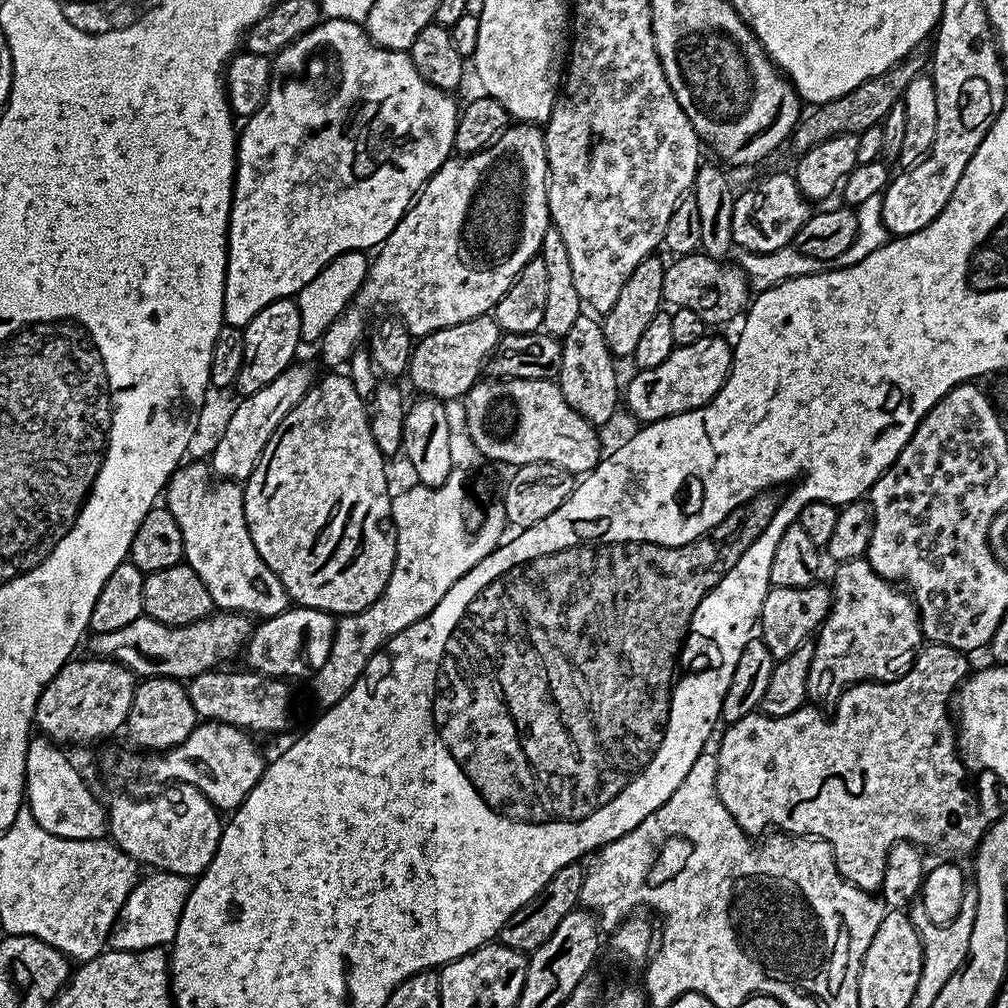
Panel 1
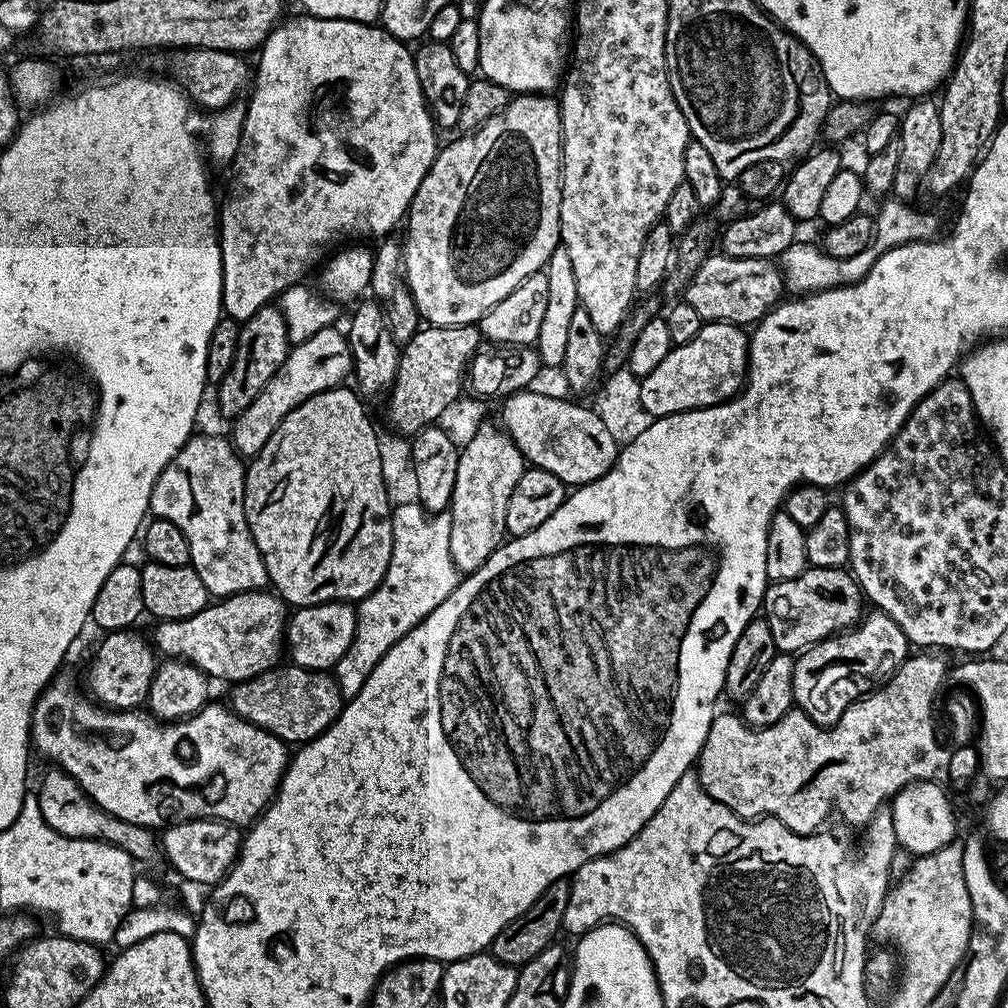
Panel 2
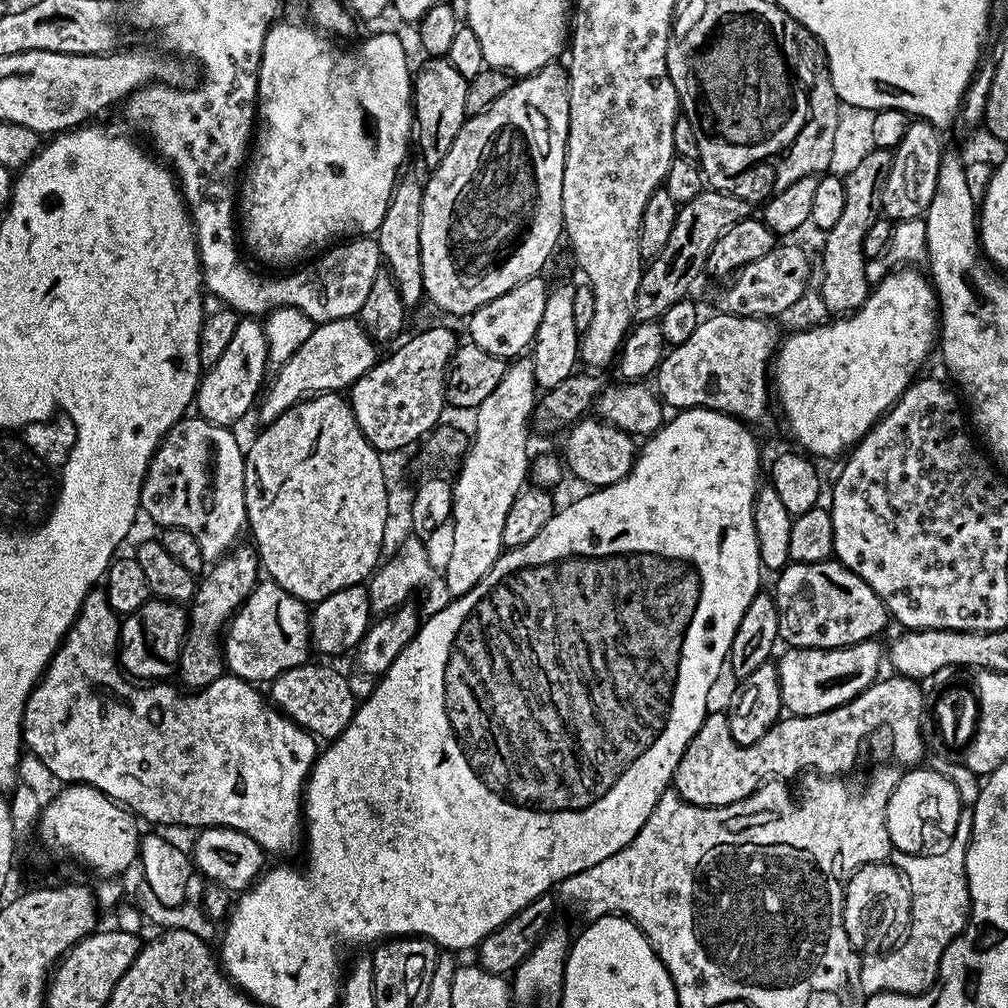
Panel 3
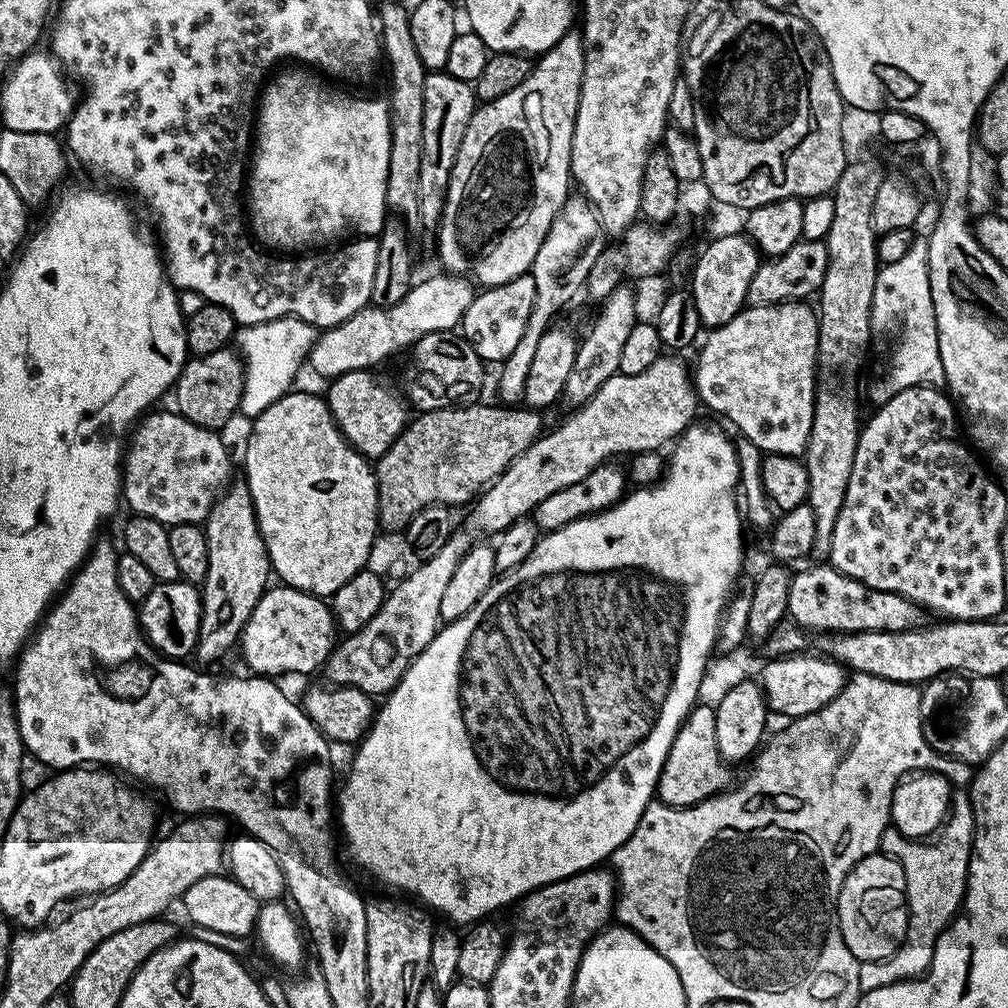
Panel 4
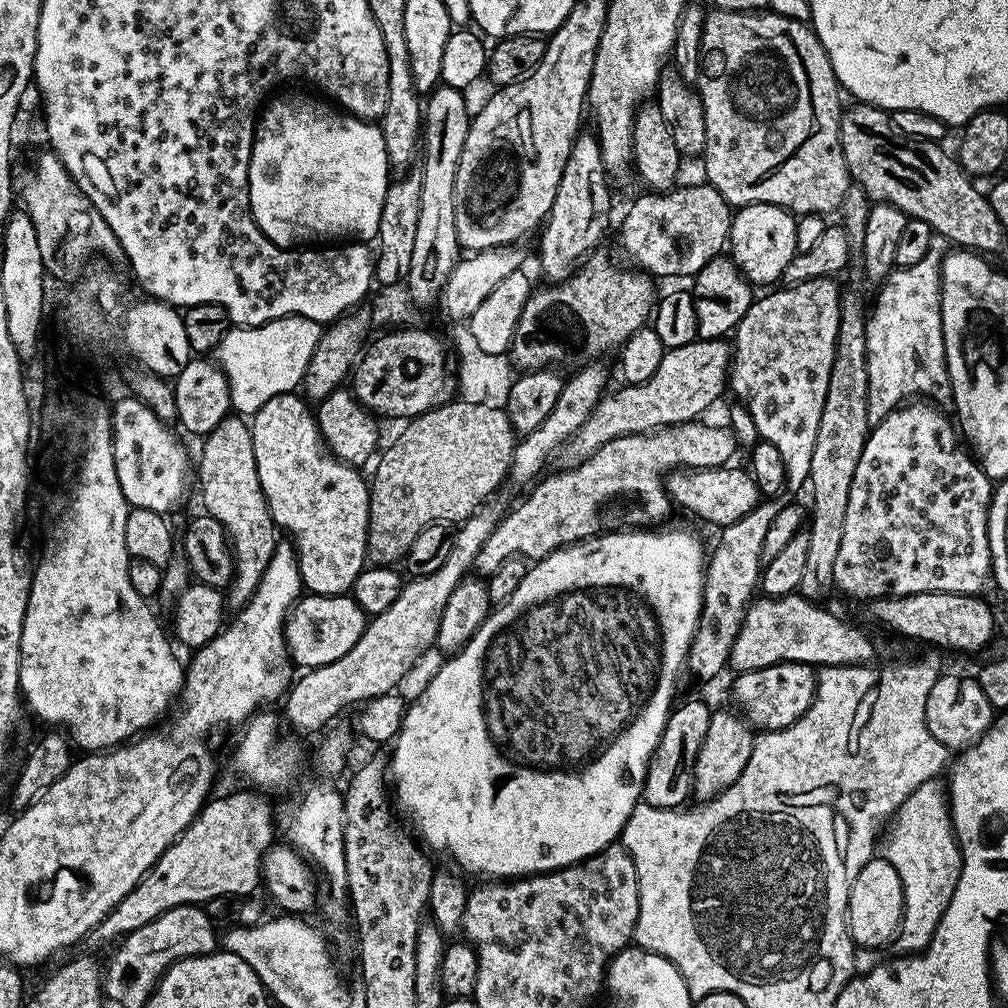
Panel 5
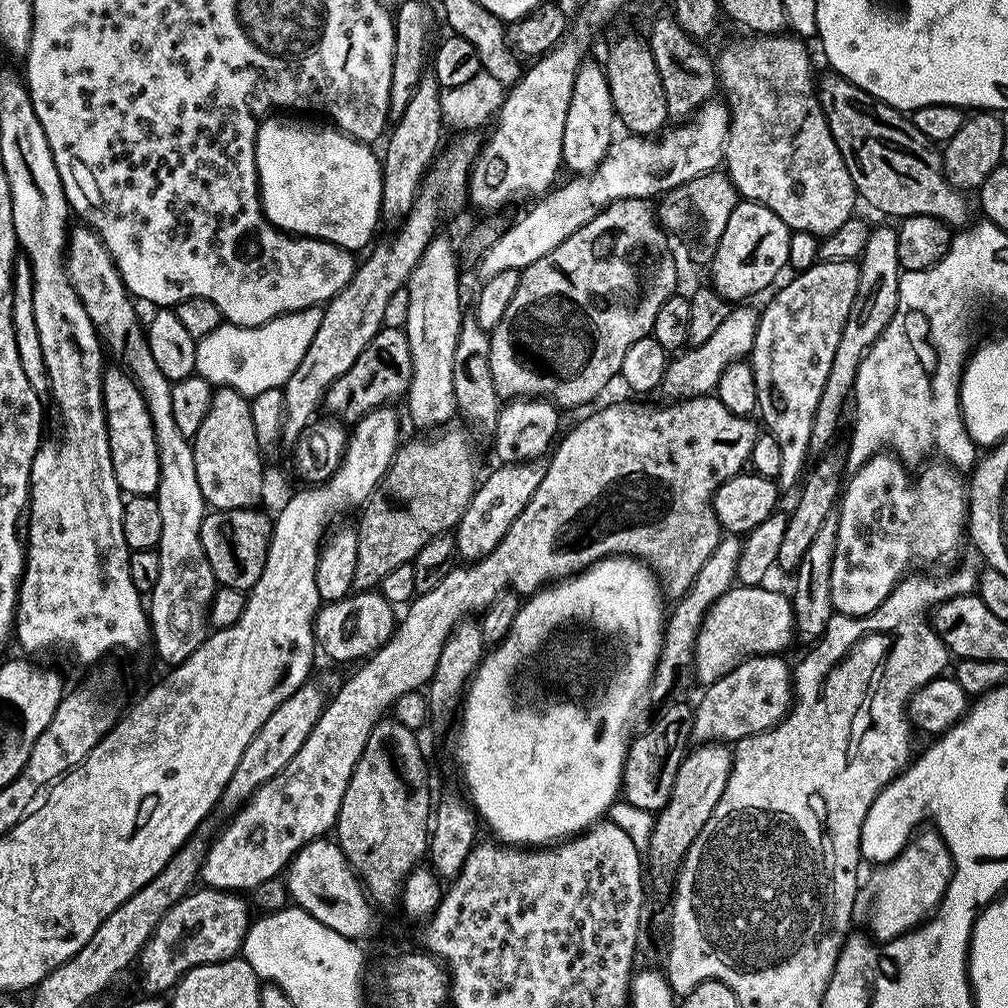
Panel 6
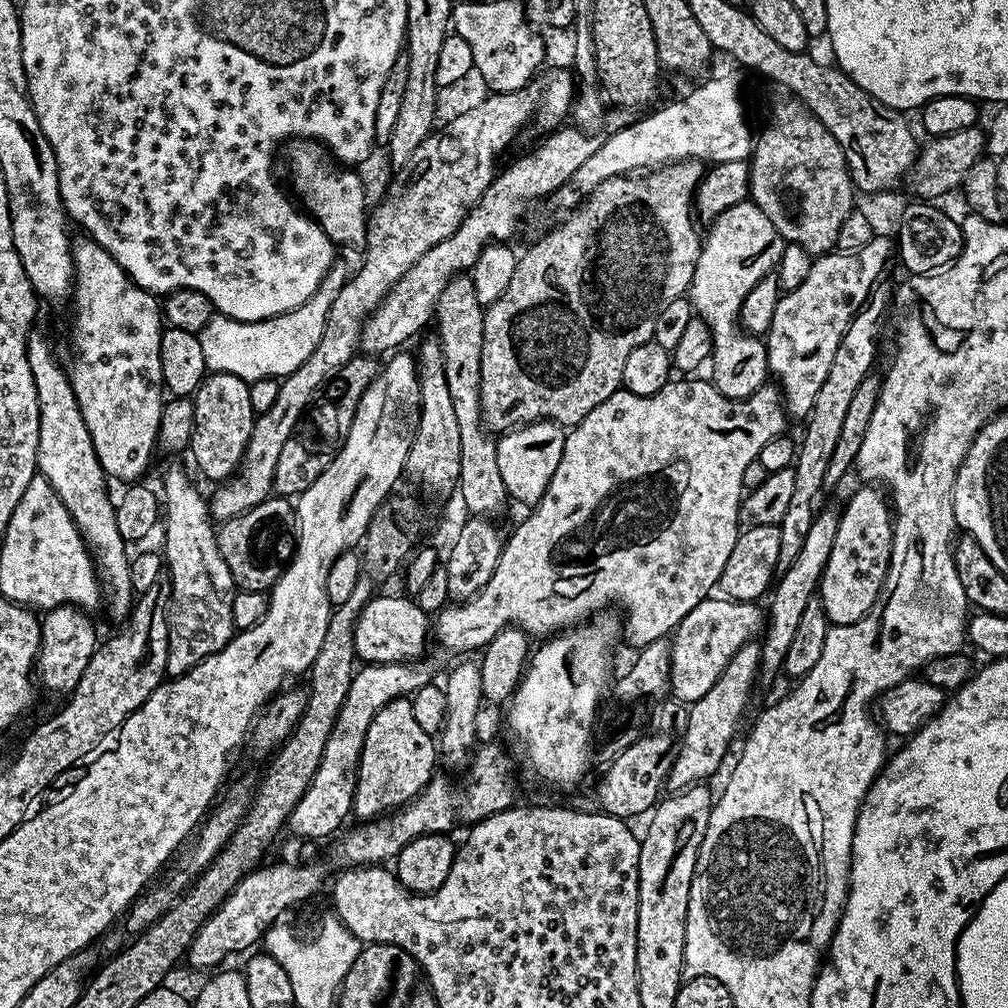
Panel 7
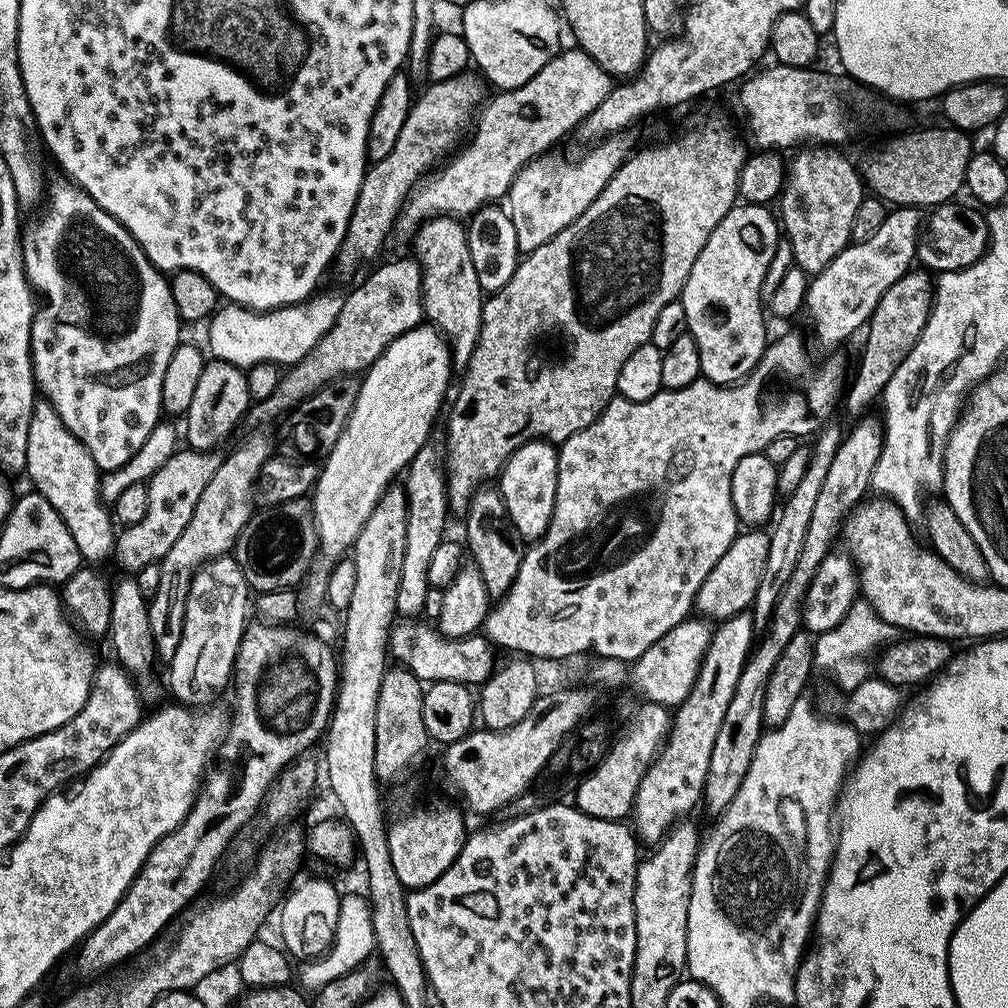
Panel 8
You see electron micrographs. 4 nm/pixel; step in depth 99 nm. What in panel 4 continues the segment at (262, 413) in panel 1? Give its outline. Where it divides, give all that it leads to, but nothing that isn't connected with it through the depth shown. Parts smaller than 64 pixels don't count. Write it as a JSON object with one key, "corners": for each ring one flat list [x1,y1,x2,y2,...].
{"corners":[[439,274,440,276,432,276,429,280,413,283,412,289,406,294,406,298,402,298,402,302,398,302,389,308,377,308,369,306,358,310,350,318,346,318,346,322,336,324,333,328,321,331,316,337,316,345,312,347,308,354,307,363,312,364,312,368,320,376,328,376,327,378,335,378,342,375,343,372,353,372,354,370,362,370,363,368,372,370,383,360,391,358,395,352,411,349,417,340,421,340,426,334,434,334,435,332,450,332,459,329,460,320,466,314,466,310,470,306,474,295,473,281,451,274]]}

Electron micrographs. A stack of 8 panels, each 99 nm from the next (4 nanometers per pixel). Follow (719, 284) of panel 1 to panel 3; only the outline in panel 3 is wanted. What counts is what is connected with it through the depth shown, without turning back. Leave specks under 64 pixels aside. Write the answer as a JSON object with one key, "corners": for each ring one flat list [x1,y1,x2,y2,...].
{"corners":[[777,243,770,254,762,254,754,262,737,268,734,275,727,281,724,293,720,296,720,312,729,312,732,316,763,316,777,318,788,312,804,296,808,288,808,279,814,272,814,260,808,257,804,248,796,244]]}

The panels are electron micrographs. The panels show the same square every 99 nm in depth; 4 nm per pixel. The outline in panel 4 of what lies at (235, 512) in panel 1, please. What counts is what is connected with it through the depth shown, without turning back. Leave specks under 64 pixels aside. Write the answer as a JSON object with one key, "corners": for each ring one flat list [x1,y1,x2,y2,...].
{"corners":[[172,410,151,412,126,444,122,461,123,503,129,504,135,515,149,516,169,526,203,525,214,501,233,479,228,448,220,441,219,431,199,428]]}

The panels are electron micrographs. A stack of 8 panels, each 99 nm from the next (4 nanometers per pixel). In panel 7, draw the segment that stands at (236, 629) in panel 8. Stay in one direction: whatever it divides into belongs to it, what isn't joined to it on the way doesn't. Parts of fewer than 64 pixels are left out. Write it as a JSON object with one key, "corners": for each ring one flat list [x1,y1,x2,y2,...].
{"corners":[[172,468,164,476,164,492,162,488,162,532,164,528,164,548,162,547,162,555,166,561,167,575,172,577,172,593,168,595,168,670,169,677,181,676,182,673,188,672,198,662,202,662,210,654,214,654,218,650,222,650,222,646,226,646,232,640,234,635,234,614,232,613,232,600,237,594,237,586,234,578,230,574,230,566,226,566,226,562,222,558,222,554,218,550,218,542,216,541,216,528,210,517,210,504,198,489,192,485,192,480,180,468]]}

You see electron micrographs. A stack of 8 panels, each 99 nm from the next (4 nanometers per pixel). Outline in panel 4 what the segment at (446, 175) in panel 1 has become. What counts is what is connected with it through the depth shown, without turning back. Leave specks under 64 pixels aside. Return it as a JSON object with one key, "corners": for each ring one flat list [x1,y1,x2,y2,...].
{"corners":[[570,30,535,61,522,86,514,86,514,90,502,94,502,98,477,107,454,158,454,170,450,174,450,186,446,190,444,213,438,229,440,237,436,240,436,248,440,251,445,273,493,288,525,275,531,269,534,254,538,254,538,246,542,246,542,238,546,238,546,230,550,230,558,210,562,210,570,195,572,135,583,69,583,35]]}

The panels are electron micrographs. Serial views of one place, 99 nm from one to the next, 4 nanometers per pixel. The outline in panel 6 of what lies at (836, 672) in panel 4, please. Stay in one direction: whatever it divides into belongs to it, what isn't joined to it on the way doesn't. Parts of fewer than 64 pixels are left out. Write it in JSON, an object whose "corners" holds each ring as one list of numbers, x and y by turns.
{"corners":[[779,655,751,656,744,660,730,674,718,678,718,682,707,685,703,689,704,697,694,708,692,717,692,740,696,742,735,742,753,736,759,732,765,732,780,723,788,714,794,699,794,684,790,679,790,668,780,661]]}

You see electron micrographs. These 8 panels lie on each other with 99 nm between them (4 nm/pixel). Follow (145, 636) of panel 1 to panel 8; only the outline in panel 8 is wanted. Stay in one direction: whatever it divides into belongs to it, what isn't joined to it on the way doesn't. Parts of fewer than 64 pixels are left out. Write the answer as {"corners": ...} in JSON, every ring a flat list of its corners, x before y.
{"corners":[[404,618,393,623,388,634,388,650,391,659,399,667,408,668,421,682,453,680,459,684,479,686,490,679,498,659,496,660,494,645,487,636,473,634,459,640,449,640,433,625,431,628,422,621,420,618]]}

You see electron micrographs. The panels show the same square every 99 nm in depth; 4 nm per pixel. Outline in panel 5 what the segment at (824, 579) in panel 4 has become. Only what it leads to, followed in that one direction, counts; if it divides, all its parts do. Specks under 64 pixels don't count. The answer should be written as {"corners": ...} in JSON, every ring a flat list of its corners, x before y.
{"corners":[[923,592,909,596,886,596,883,600,871,601,872,616,880,624,893,628,900,636,908,640,921,640,924,644,933,644,936,648,949,648,952,652,980,652,992,640,996,632,996,616,986,601,979,595,967,596,953,592]]}

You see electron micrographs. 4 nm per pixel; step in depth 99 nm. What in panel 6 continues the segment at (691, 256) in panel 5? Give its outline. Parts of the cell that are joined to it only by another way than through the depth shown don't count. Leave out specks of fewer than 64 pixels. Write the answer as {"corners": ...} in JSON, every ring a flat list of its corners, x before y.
{"corners":[[717,170,665,192,658,204,658,219,673,237,685,236,689,254,698,263,707,265,718,250,722,230,726,230,726,222,730,222,730,214,734,214,736,203,738,193,731,178]]}

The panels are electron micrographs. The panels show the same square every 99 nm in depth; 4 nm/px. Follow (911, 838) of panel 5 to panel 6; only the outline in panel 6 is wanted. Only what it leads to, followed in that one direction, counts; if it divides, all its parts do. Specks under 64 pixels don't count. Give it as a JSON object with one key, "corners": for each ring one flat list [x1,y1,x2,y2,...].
{"corners":[[920,830,909,840,908,845,898,853,889,864,879,865,868,876,868,885,863,885,858,896,859,911,868,914,869,933,874,934,877,941,893,940,904,936,913,928,919,928,937,908,952,881,952,855,943,838,935,830]]}

